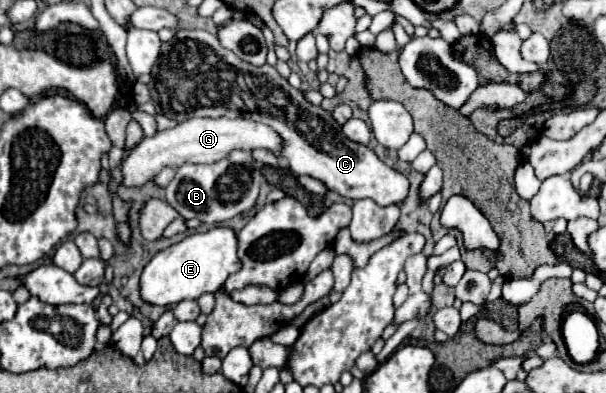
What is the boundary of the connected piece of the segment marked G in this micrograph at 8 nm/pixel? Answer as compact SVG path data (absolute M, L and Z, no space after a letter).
M189 118L177 124L171 130L163 130L153 138L143 138L143 142L133 150L133 154L121 164L127 186L143 186L147 180L155 178L167 166L181 166L185 162L193 164L211 164L225 158L233 150L255 150L267 148L279 156L281 138L275 130L261 122L253 122L247 118Z

